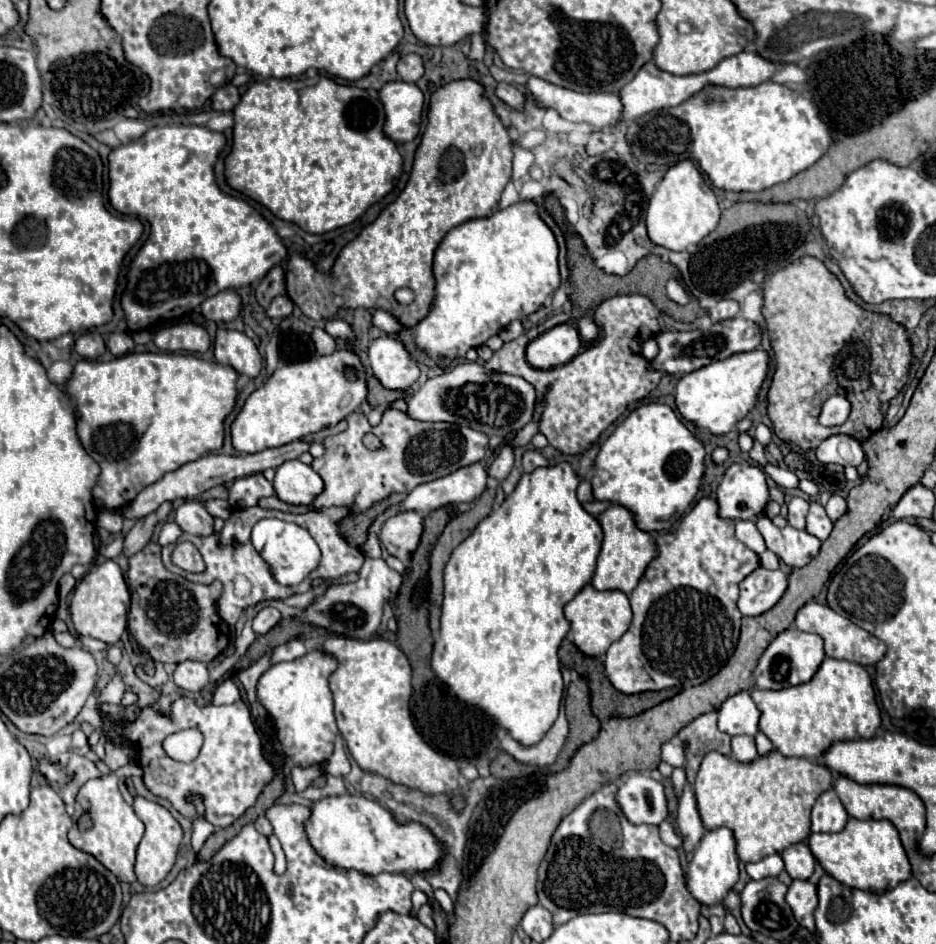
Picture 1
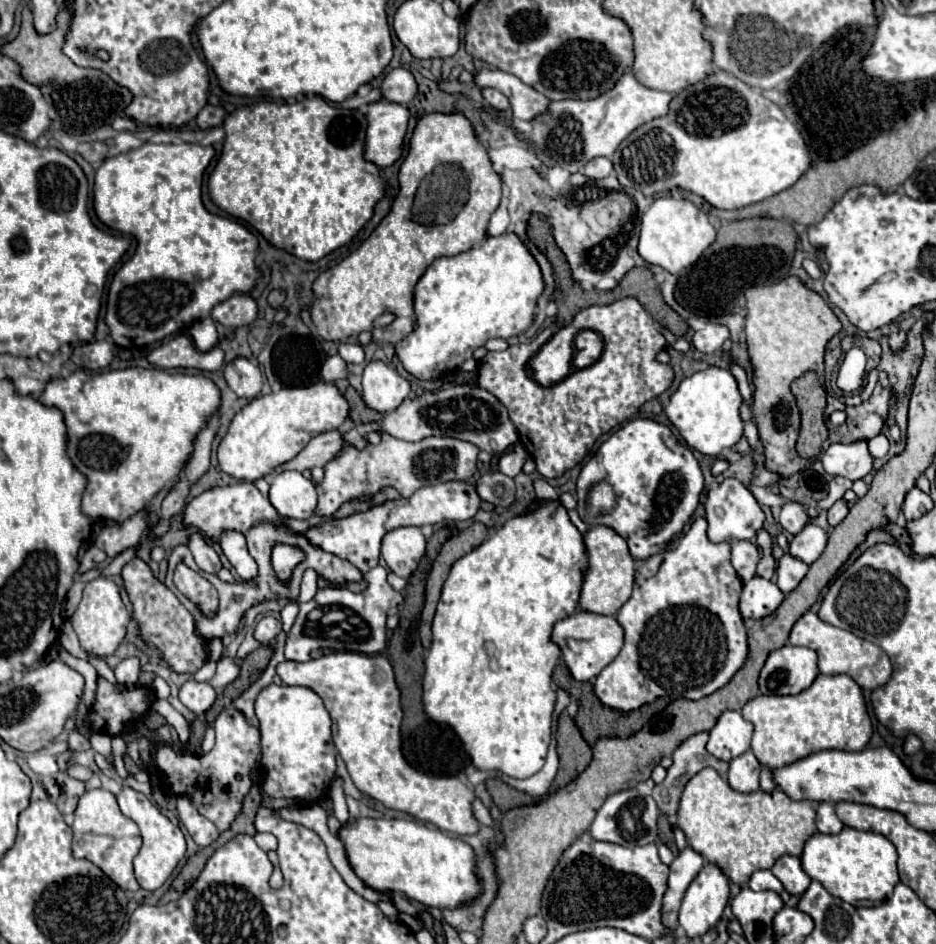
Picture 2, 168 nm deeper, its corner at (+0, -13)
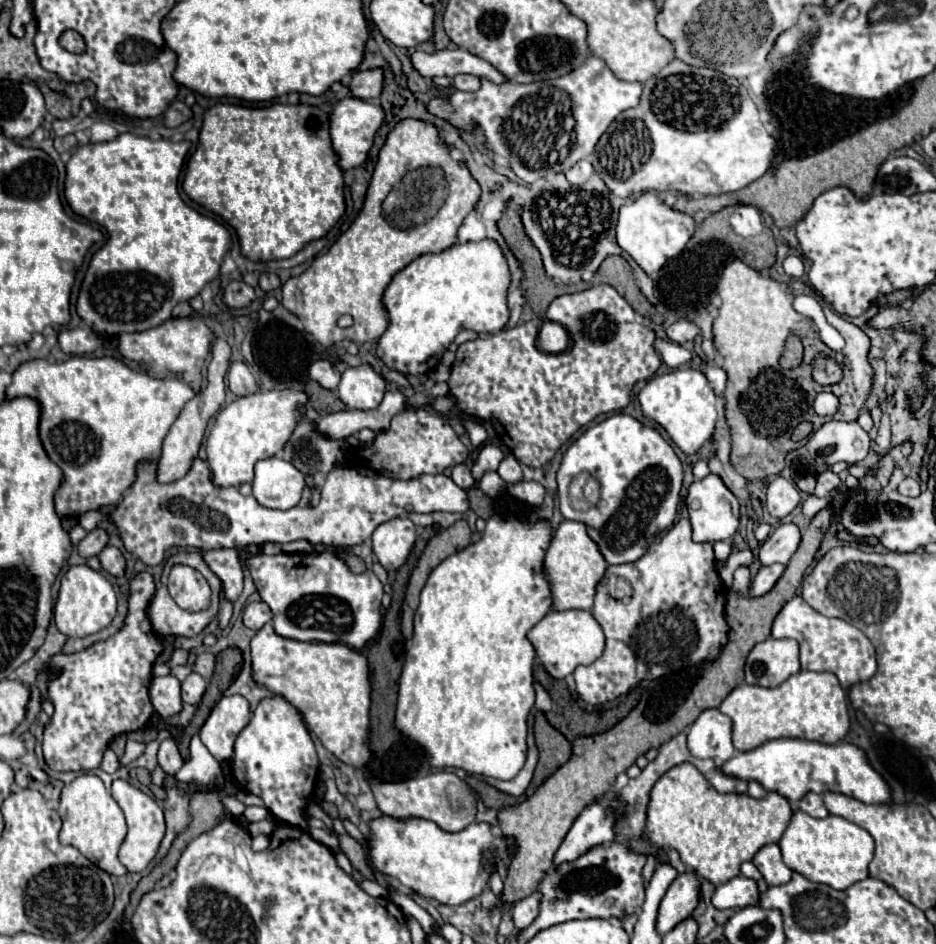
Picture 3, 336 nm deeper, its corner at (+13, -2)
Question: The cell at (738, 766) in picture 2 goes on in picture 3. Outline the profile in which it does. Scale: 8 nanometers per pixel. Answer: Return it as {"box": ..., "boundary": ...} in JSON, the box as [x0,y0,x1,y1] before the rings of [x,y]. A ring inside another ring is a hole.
{"box":[710,768,748,794],"boundary":[[[718,768],[714,770],[712,778],[710,778],[710,784],[716,788],[716,792],[720,794],[728,794],[728,792],[736,792],[736,794],[746,794],[748,790],[748,782],[744,780],[738,780],[738,778],[732,778],[732,776],[726,776],[722,774]]]}

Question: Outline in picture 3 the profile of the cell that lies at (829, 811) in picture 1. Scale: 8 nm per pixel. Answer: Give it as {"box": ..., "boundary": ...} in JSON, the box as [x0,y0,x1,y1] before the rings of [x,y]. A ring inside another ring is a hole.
{"box":[798,792,828,818],"boundary":[[[808,792],[808,794],[798,802],[798,808],[804,810],[804,812],[808,812],[808,814],[814,816],[814,818],[826,818],[826,816],[828,816],[828,810],[826,810],[826,806],[824,806],[824,802],[822,802],[822,796],[816,794],[816,792]]]}

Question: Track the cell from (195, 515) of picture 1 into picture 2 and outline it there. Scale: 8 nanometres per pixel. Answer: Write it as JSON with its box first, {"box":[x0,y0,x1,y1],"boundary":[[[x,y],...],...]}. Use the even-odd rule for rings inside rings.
{"box":[189,531,221,573],"boundary":[[[195,531],[189,535],[189,549],[195,557],[195,563],[199,565],[199,569],[207,571],[207,573],[217,573],[221,569],[221,561],[219,561],[219,555],[215,553],[213,545],[207,543],[205,535]]]}

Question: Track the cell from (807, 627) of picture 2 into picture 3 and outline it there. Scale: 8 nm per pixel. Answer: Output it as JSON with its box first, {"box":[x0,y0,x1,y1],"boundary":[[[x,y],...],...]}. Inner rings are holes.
{"box":[772,596,876,690],"boundary":[[[794,596],[784,604],[772,626],[772,638],[794,638],[800,644],[800,666],[812,672],[832,672],[840,680],[840,686],[848,690],[856,682],[864,682],[876,672],[876,654],[872,642],[852,624],[840,618],[826,618]]]}

